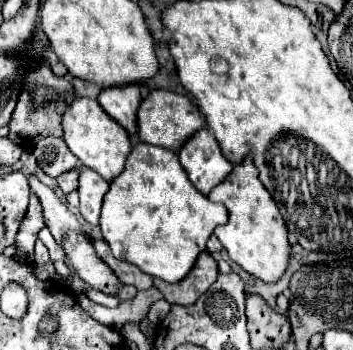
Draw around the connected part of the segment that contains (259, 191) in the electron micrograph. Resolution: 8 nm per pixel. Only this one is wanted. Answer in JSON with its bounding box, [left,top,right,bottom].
[208,157,290,283]

